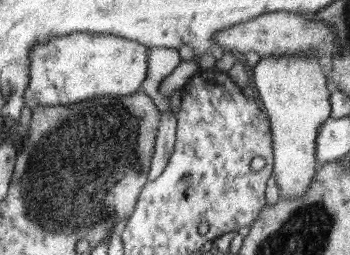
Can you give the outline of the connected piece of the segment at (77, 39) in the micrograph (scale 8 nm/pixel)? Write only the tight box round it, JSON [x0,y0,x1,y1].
[23,32,148,111]

